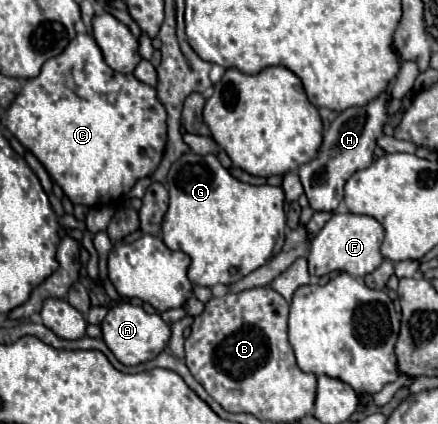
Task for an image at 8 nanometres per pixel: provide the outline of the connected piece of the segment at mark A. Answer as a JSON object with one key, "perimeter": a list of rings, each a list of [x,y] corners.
{"perimeter":[[[122,303],[108,309],[108,315],[100,323],[100,329],[104,343],[122,365],[138,365],[150,361],[158,353],[162,353],[170,341],[170,327],[162,321],[162,317],[156,313],[150,315],[142,307],[136,307],[132,303]]]}

